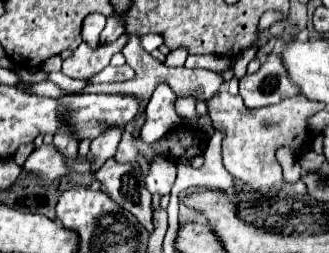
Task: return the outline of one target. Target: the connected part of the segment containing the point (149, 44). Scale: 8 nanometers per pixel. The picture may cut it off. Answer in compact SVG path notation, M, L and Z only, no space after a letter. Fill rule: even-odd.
M146 34L146 36L142 36L142 46L144 46L146 52L152 52L152 50L160 48L162 44L164 44L164 40L158 34Z

